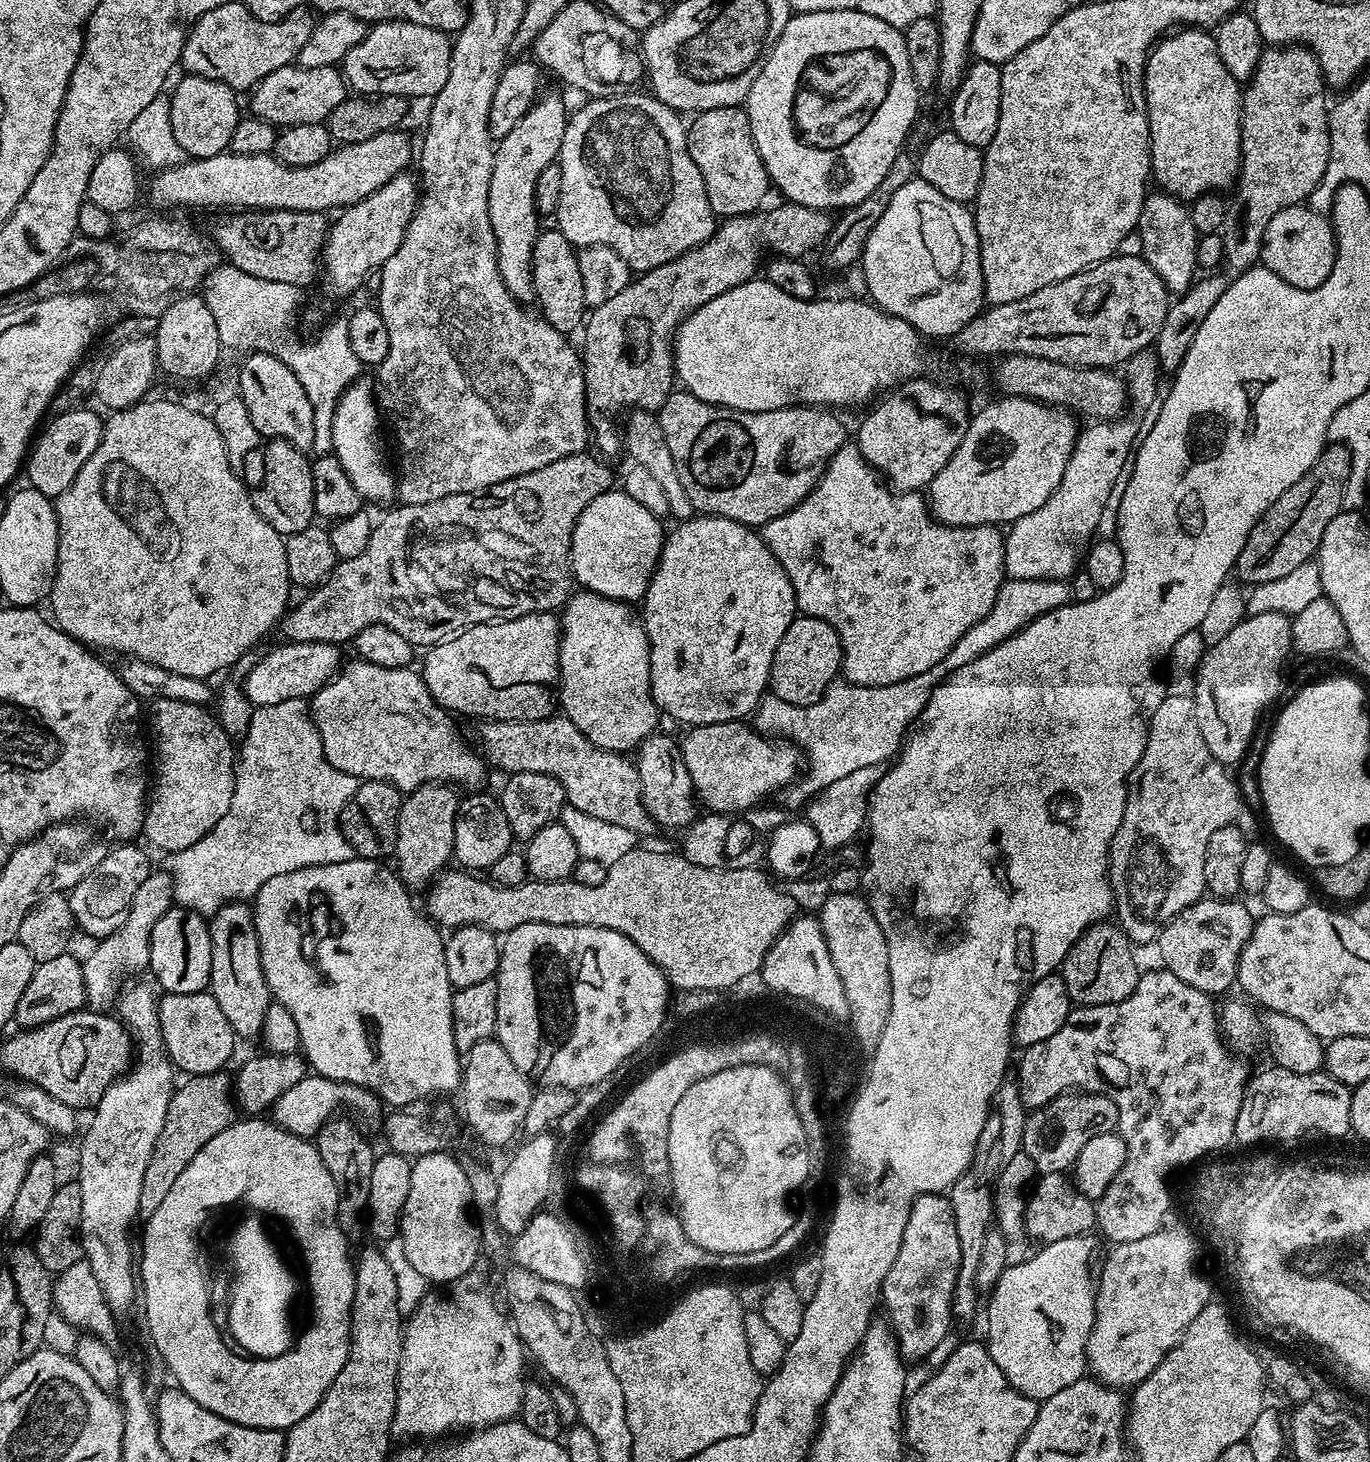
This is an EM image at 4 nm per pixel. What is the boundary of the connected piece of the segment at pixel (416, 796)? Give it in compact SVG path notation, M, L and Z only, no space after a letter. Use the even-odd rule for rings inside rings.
M423 784L407 793L400 801L394 868L409 889L427 889L453 859L454 826L461 802L461 797L456 796L456 792L455 787L447 784Z

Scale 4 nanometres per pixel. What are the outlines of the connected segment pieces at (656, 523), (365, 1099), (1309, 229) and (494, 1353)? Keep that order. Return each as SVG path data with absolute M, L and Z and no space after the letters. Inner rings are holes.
M609 490L598 494L598 498L594 498L594 502L590 502L586 510L582 510L574 526L570 559L575 583L581 589L611 600L643 601L652 575L656 572L656 563L660 561L660 551L664 545L666 528L660 524L663 524L661 517L650 514L646 506L634 502L634 498L630 498L630 494L626 494L623 490Z
M309 1074L302 1078L302 1082L298 1082L298 1086L286 1090L286 1094L282 1094L282 1098L278 1098L278 1102L274 1105L274 1113L276 1112L274 1120L287 1132L292 1132L296 1136L312 1138L339 1113L336 1112L339 1108L349 1108L350 1111L357 1112L357 1114L352 1113L357 1117L376 1116L379 1114L380 1108L382 1109L382 1101L368 1088Z
M1295 204L1286 210L1278 210L1278 214L1270 218L1270 226L1266 226L1264 231L1259 263L1265 264L1269 268L1267 271L1279 283L1289 284L1298 290L1314 290L1326 282L1335 257L1336 233L1332 231L1331 219L1304 204Z
M457 1283L447 1290L429 1291L427 1298L416 1307L416 1311L411 1316L407 1317L404 1329L404 1345L402 1345L400 1365L398 1366L398 1382L396 1383L396 1413L392 1419L392 1431L397 1437L424 1438L420 1436L440 1436L443 1432L450 1431L451 1428L464 1428L460 1430L486 1428L490 1424L500 1424L503 1420L511 1420L520 1411L520 1403L526 1383L526 1377L524 1377L524 1356L526 1360L524 1341L516 1332L516 1326L512 1323L509 1313L503 1307L500 1309L496 1305L495 1298L486 1289L468 1283Z

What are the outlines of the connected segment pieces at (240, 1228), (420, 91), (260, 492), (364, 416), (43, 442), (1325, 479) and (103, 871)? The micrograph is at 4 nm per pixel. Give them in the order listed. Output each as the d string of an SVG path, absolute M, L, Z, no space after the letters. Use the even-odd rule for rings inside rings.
M256 1214L248 1215L252 1216L238 1221L236 1229L228 1236L232 1289L228 1292L227 1335L241 1353L258 1360L269 1360L289 1352L298 1339L298 1327L292 1321L292 1307L300 1288L302 1292L302 1284L296 1281L296 1268L291 1258L264 1229L260 1221L263 1219Z
M381 20L373 23L358 42L344 56L342 71L348 87L353 93L362 96L402 95L409 98L425 96L431 98L439 94L442 86L446 86L446 78L450 78L450 62L452 61L453 41L449 33L430 30L430 26L414 26L414 22L401 20Z
M269 439L263 445L264 477L260 480L256 492L251 493L252 504L278 530L282 537L298 534L298 530L313 527L316 507L314 506L314 478L312 460L305 453L299 452L288 440Z
M358 378L341 394L332 423L331 455L336 456L338 462L342 462L346 478L354 482L354 490L358 490L360 497L365 501L373 500L376 504L396 496L396 477L393 469L388 469L384 452L380 449L380 416L382 420L377 393L374 388L372 393L371 386L364 378Z
M88 406L59 412L51 418L45 423L46 428L41 429L29 449L24 474L27 474L27 483L32 488L37 489L43 496L55 498L69 488L78 470L97 450L104 420L102 416L99 417L94 411L88 409Z
M1329 443L1318 462L1314 462L1314 466L1310 466L1310 470L1306 470L1266 514L1262 514L1254 530L1250 530L1246 546L1236 559L1235 575L1240 575L1248 586L1255 586L1286 578L1286 574L1298 570L1298 566L1309 563L1320 549L1322 534L1326 526L1330 526L1330 518L1344 508L1344 490L1351 473L1347 450L1341 444Z
M124 842L113 850L105 851L102 862L82 878L67 893L68 905L72 911L75 927L80 928L88 936L103 938L114 934L122 922L130 914L130 902L134 902L134 893L138 886L146 882L146 878L154 871L154 864L148 861L148 856L139 848L139 843Z

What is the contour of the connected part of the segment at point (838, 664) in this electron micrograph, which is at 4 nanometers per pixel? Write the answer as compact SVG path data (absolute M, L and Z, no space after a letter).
M803 614L786 626L786 634L782 634L782 642L778 642L778 650L774 650L772 663L771 695L782 698L782 702L790 702L794 706L810 706L826 694L826 690L841 675L844 651L840 645L840 636L822 618L814 618Z

